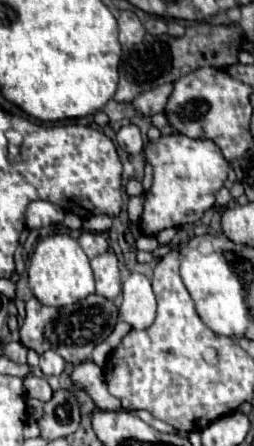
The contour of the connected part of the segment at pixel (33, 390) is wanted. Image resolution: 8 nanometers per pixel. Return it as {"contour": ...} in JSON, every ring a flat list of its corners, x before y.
{"contour":[[36,376,24,378,24,388,26,388,28,396,38,398,42,402,48,402,52,398,52,388,50,388,46,378,36,378]]}

